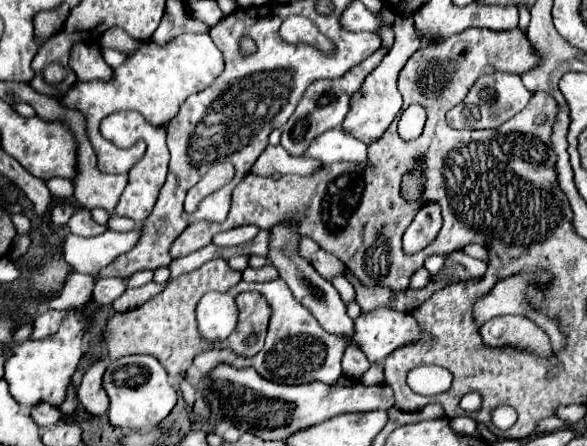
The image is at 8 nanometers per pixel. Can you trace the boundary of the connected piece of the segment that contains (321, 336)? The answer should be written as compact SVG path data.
M281 278L271 280L271 282L261 282L261 284L241 280L231 290L233 292L255 290L255 292L259 292L267 298L273 312L271 312L271 320L269 320L265 348L259 354L251 356L251 358L237 356L231 348L199 352L193 358L193 366L201 374L211 372L213 364L227 362L227 364L233 364L235 368L253 366L265 380L279 382L279 384L305 384L305 382L315 382L315 380L335 382L341 376L341 358L343 358L343 352L345 352L349 340L345 336L325 332L319 326L319 322L313 318L313 314L309 314L309 310L299 300L295 300L295 296L289 292L289 286Z

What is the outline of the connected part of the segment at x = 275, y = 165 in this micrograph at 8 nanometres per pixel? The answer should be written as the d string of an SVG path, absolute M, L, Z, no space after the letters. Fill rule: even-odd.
M267 146L265 152L251 166L255 176L273 176L273 174L311 174L321 166L317 160L303 160L291 156L283 146Z

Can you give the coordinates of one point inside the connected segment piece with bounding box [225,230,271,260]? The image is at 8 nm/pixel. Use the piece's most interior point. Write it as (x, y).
(259, 246)

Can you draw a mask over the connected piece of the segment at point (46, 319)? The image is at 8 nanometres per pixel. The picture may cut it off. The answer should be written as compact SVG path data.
M49 310L49 312L41 314L41 316L37 316L35 322L33 322L33 326L35 326L35 328L33 328L33 338L37 340L37 338L45 338L45 336L49 336L49 334L55 334L63 316L65 316L63 310L61 310L61 312Z

